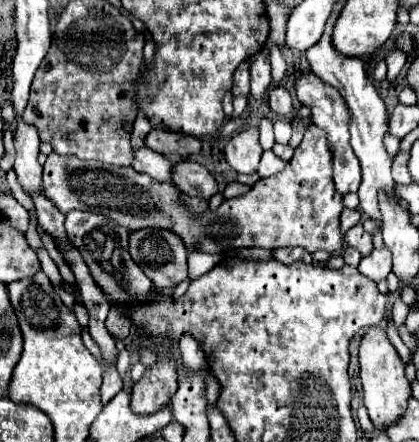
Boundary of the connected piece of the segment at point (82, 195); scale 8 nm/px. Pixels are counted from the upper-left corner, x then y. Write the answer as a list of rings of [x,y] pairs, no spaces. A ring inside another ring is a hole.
[[[314,124],[306,130],[304,140],[282,172],[258,180],[246,194],[226,200],[214,212],[204,210],[196,216],[182,204],[182,192],[172,182],[156,182],[146,174],[138,174],[134,168],[104,166],[102,162],[84,162],[82,166],[80,160],[62,158],[56,152],[52,152],[44,164],[44,192],[62,214],[72,210],[102,214],[130,232],[142,228],[170,230],[182,238],[190,252],[222,254],[250,246],[266,250],[300,246],[310,254],[318,250],[328,254],[344,250],[340,230],[342,194],[334,190],[332,154],[326,134]]]

